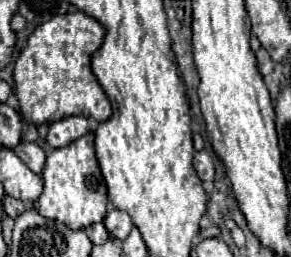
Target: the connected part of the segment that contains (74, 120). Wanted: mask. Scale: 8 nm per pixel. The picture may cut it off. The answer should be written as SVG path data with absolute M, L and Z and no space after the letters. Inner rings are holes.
M67 116L63 120L49 124L45 142L51 148L59 148L59 146L65 146L65 144L81 138L87 132L89 132L89 120L85 116Z

